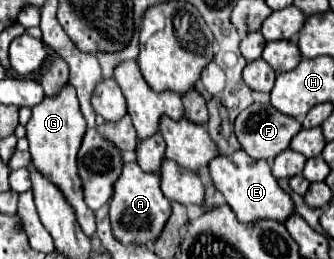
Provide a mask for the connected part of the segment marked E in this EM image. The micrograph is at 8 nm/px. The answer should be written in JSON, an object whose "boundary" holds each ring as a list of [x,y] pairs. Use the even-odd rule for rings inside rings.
{"boundary":[[[244,149],[234,151],[232,155],[218,155],[210,163],[210,175],[214,181],[214,187],[224,195],[230,209],[236,213],[238,221],[252,223],[258,219],[276,219],[286,221],[286,217],[294,211],[290,195],[278,185],[276,177],[270,173],[268,161],[254,161]]]}

